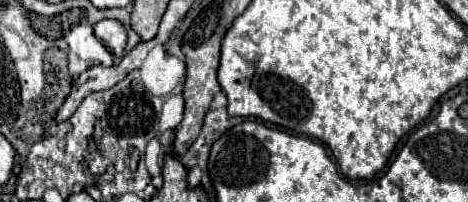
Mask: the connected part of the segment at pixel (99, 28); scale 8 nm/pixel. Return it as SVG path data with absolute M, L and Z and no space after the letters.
M102 20L94 24L94 36L118 58L126 46L126 30L118 20Z

